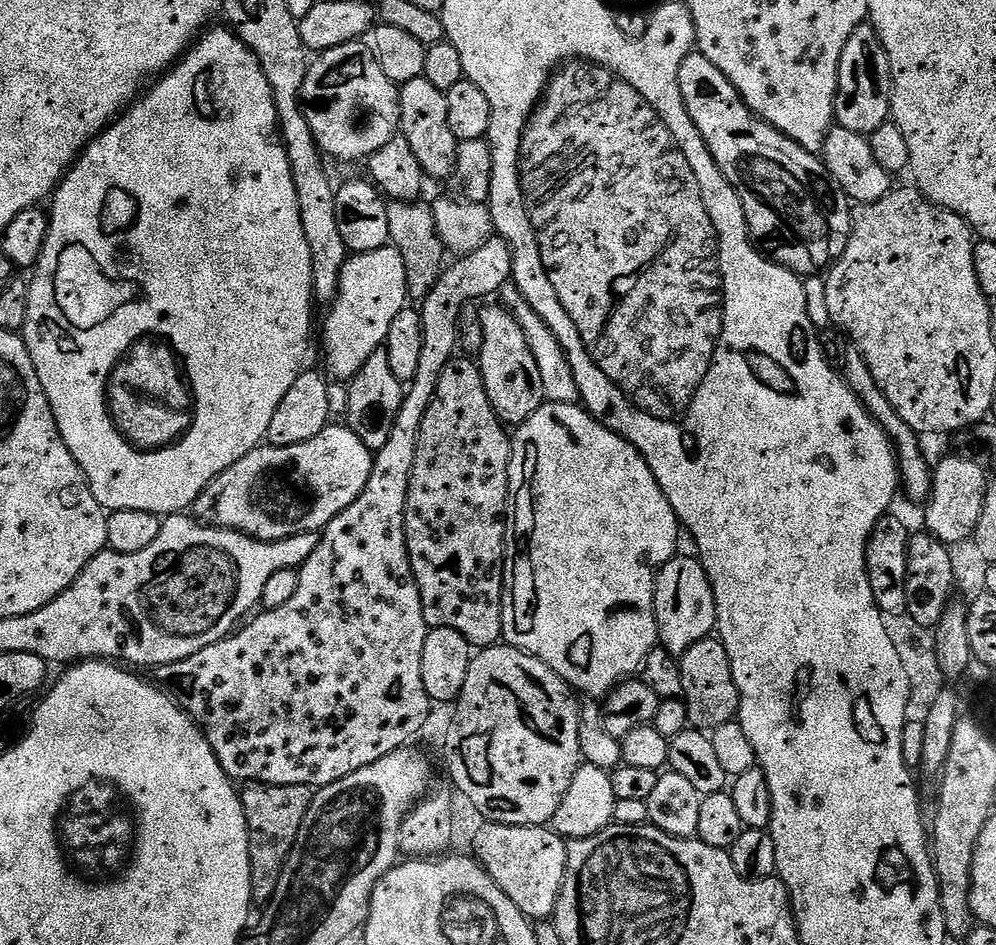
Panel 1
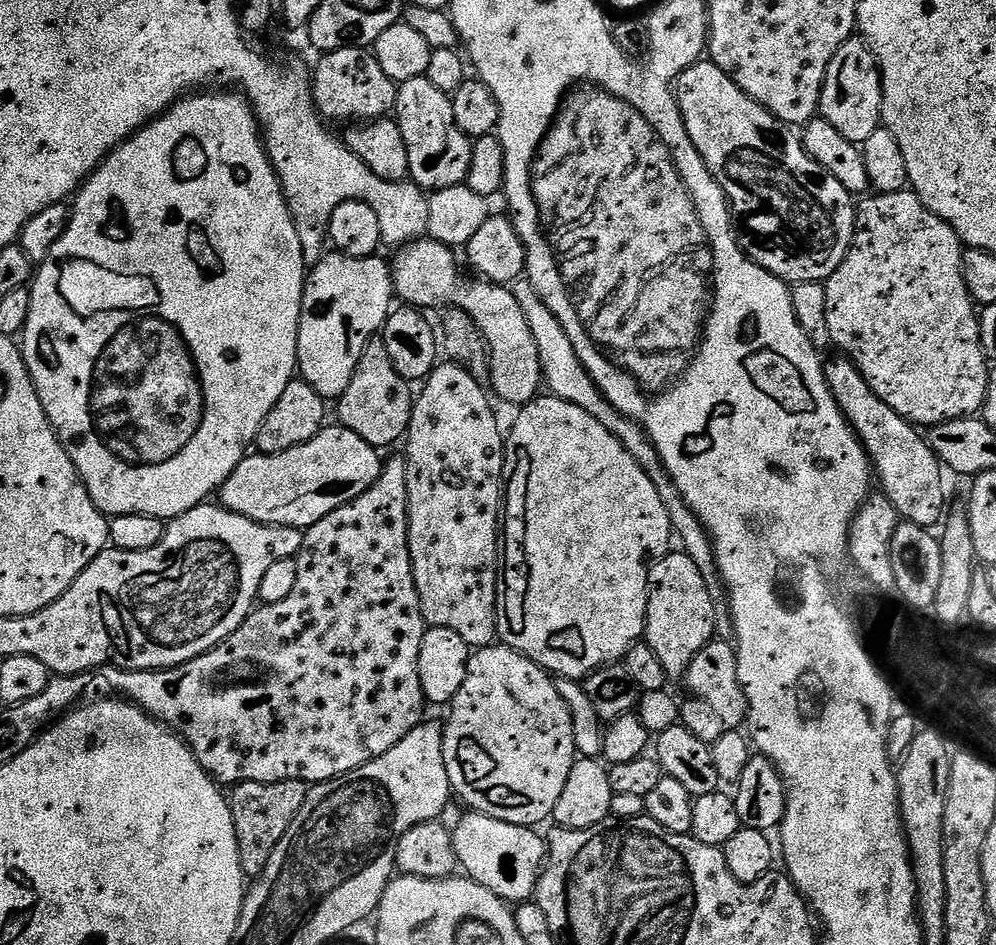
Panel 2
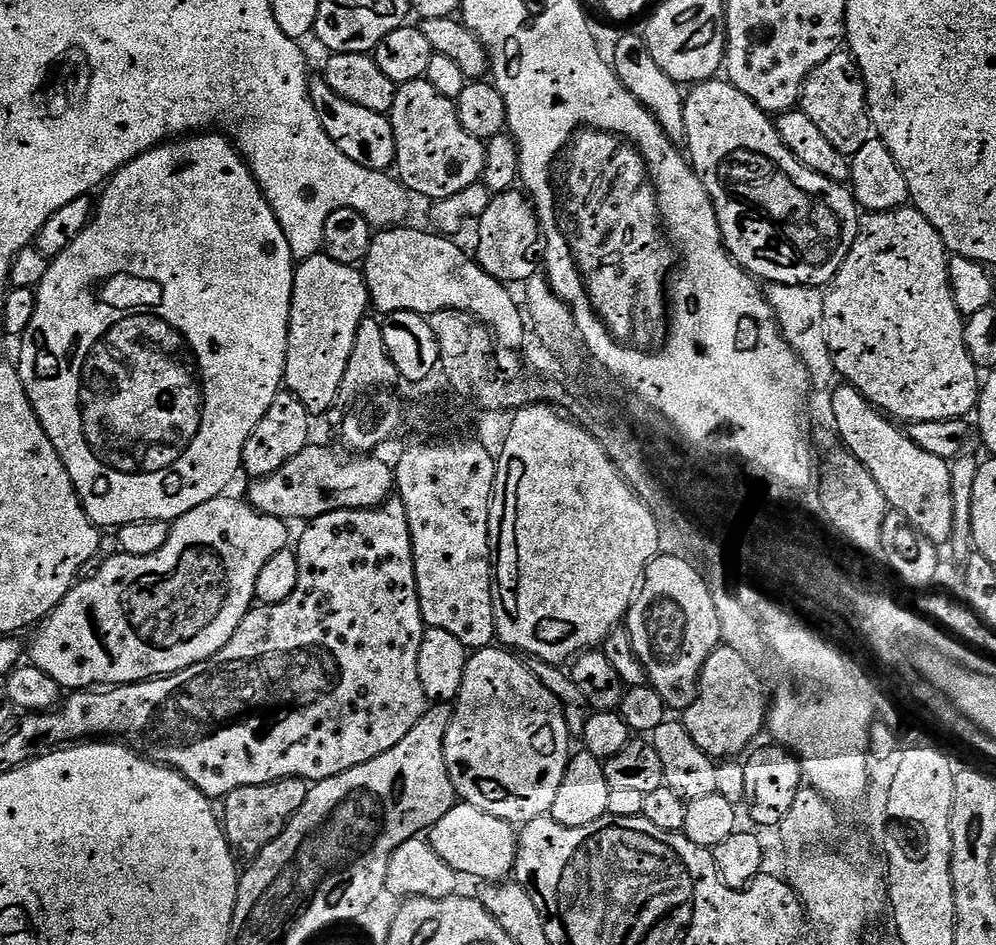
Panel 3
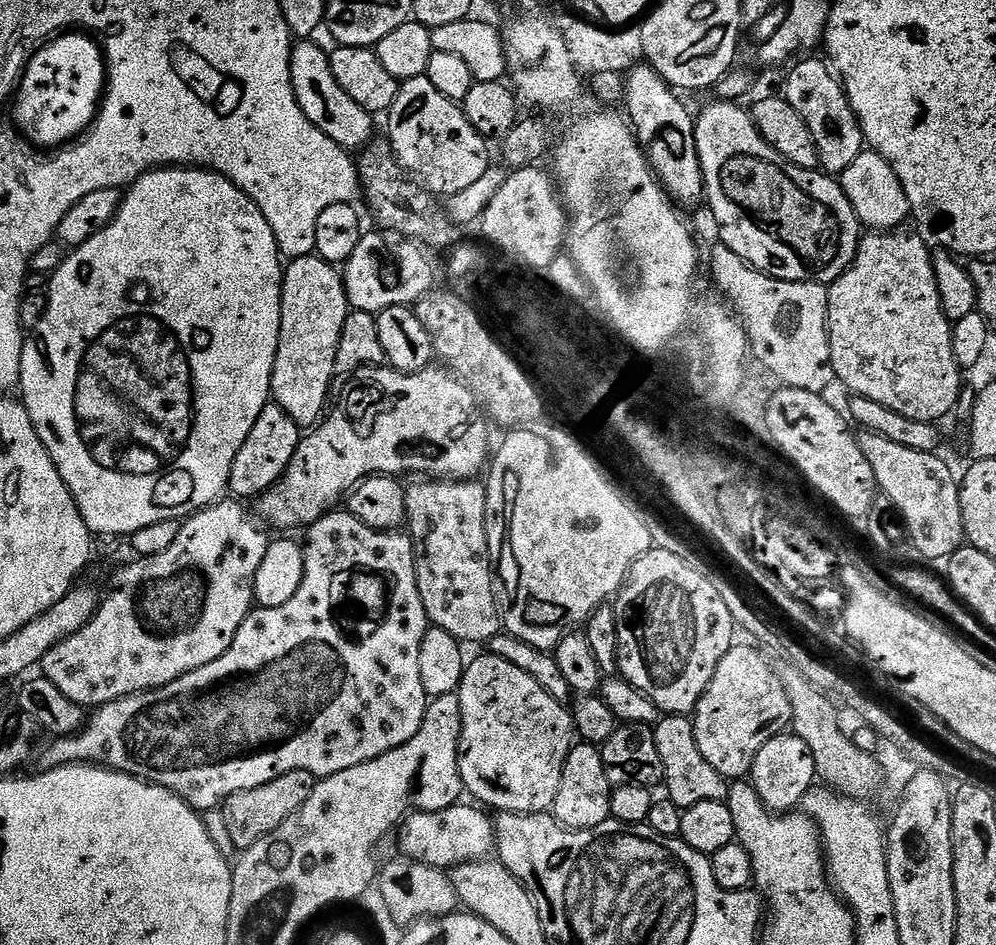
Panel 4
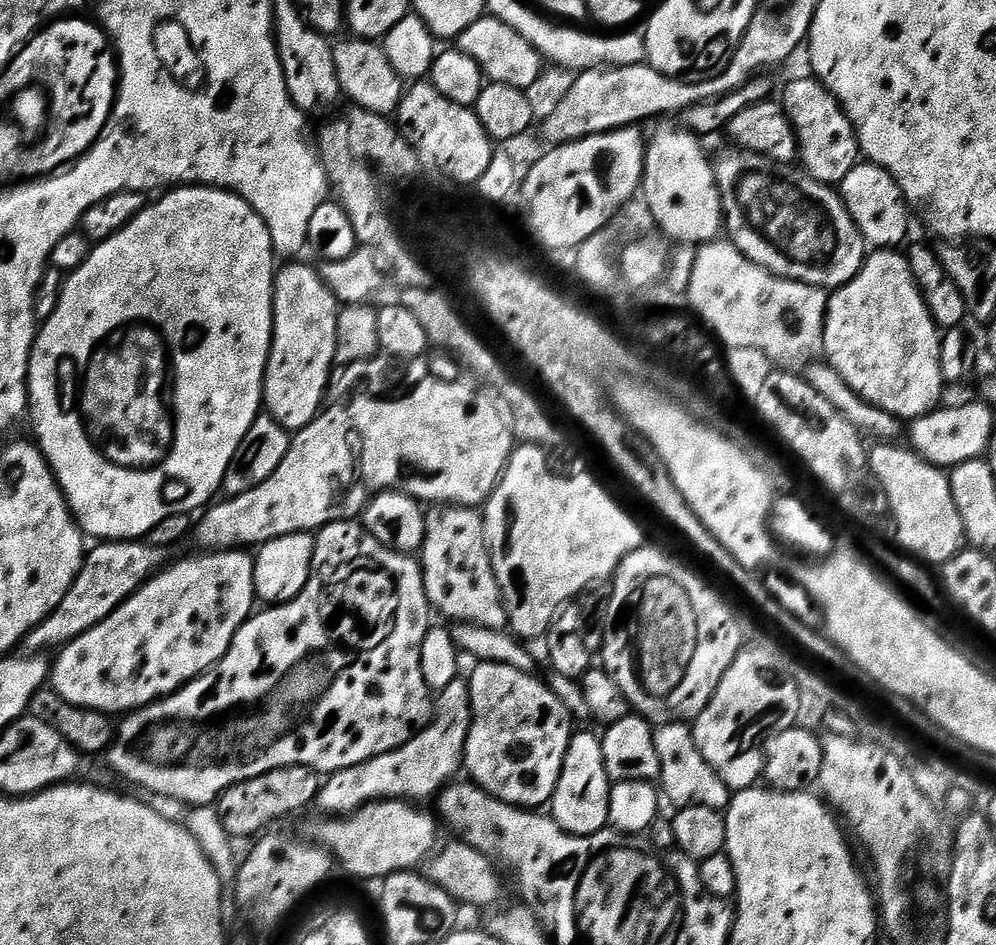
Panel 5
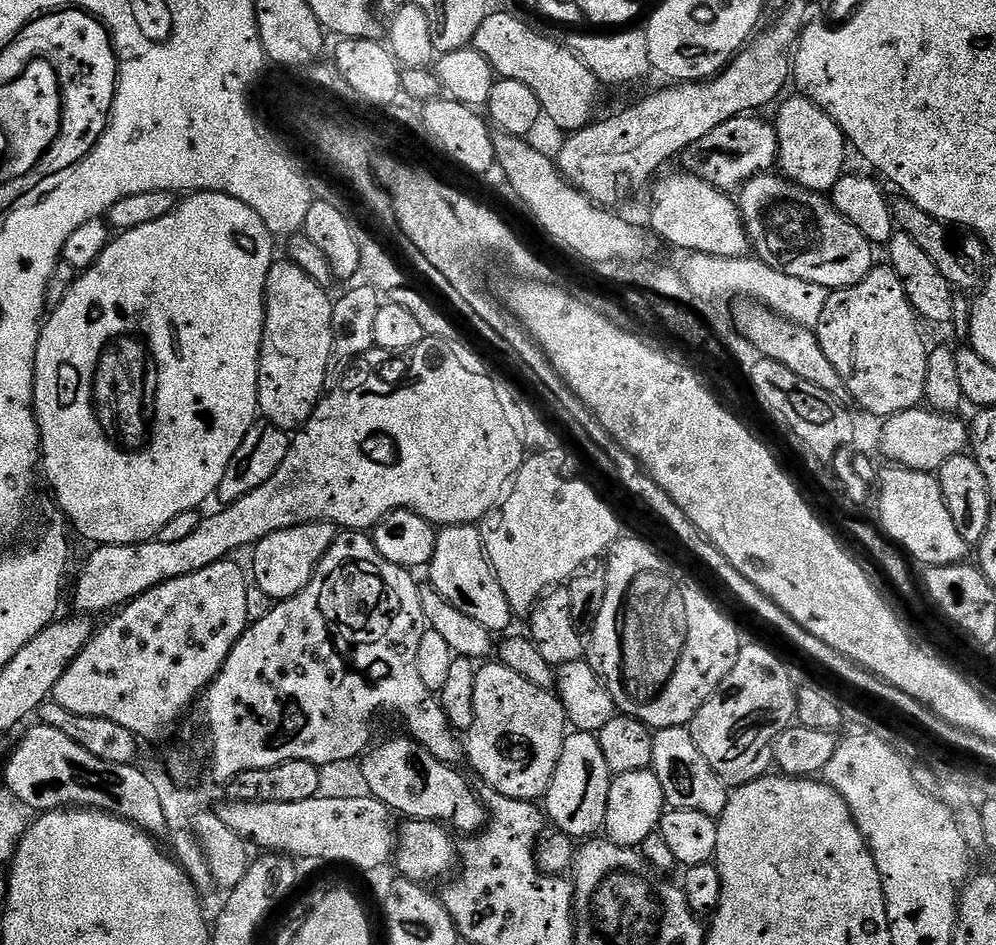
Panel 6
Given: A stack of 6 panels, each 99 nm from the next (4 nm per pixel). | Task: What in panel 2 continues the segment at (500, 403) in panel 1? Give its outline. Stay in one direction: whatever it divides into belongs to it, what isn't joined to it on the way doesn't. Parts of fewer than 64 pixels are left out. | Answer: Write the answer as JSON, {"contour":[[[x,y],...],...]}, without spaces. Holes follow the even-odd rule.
{"contour":[[[431,238],[413,240],[397,252],[400,253],[390,260],[392,291],[399,299],[400,296],[404,299],[401,301],[405,305],[417,310],[444,310],[451,306],[460,308],[474,318],[488,345],[491,391],[494,396],[496,391],[497,401],[500,399],[508,404],[523,406],[541,395],[544,368],[540,364],[538,346],[534,342],[530,322],[526,322],[526,314],[522,314],[522,306],[518,306],[518,298],[514,298],[511,287],[471,275],[463,276],[456,265],[457,253]]]}

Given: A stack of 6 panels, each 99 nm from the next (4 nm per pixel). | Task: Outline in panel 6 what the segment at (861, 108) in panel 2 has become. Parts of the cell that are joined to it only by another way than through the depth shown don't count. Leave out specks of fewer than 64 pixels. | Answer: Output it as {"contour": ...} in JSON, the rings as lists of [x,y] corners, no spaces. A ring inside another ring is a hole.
{"contour":[[[803,94],[795,95],[789,95],[779,105],[780,113],[777,114],[776,120],[774,119],[776,136],[780,140],[779,171],[785,180],[793,180],[806,190],[821,194],[831,193],[832,187],[846,172],[844,132],[834,122],[834,118],[830,118],[830,114],[822,111],[813,100]]]}

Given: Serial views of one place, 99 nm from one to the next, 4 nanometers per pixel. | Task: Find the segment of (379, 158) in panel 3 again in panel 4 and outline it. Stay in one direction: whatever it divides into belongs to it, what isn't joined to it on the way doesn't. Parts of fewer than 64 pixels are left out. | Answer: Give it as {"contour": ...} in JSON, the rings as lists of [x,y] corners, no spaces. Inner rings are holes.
{"contour":[[[312,42],[293,43],[290,58],[290,78],[298,106],[302,106],[302,114],[306,114],[306,118],[310,118],[310,122],[314,122],[314,126],[318,126],[318,130],[322,130],[322,134],[326,134],[326,138],[333,140],[340,148],[363,149],[372,136],[373,113],[358,106],[358,102],[351,100],[346,90],[338,86],[328,61],[329,53],[323,52],[316,44],[308,43]]]}

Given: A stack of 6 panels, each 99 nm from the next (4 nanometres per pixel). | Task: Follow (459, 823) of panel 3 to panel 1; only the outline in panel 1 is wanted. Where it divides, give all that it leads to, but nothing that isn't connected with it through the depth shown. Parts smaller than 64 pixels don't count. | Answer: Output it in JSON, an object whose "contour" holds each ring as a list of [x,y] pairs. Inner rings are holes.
{"contour":[[[481,823],[476,832],[474,859],[498,882],[498,886],[533,922],[548,922],[555,917],[558,894],[566,878],[568,845],[563,836],[548,826],[530,824]]]}

